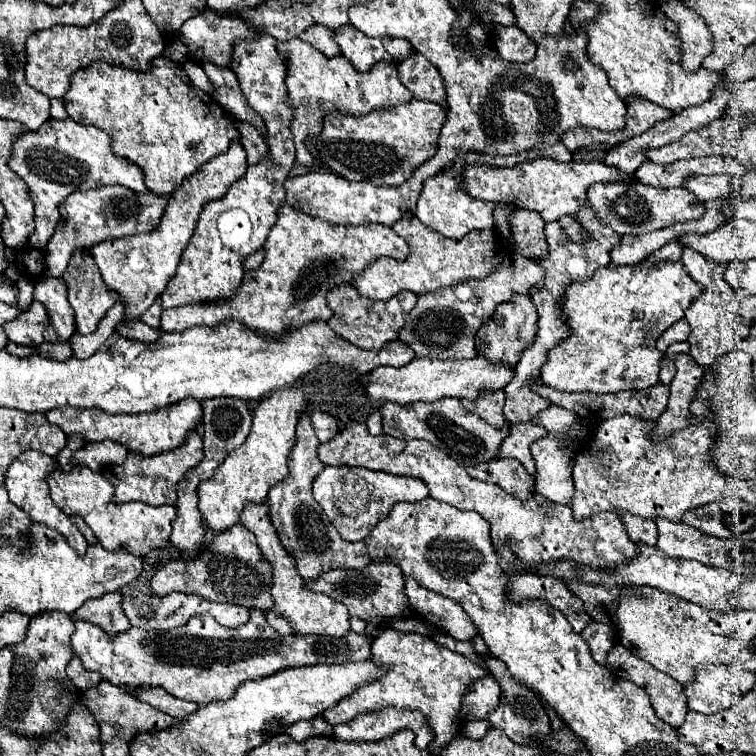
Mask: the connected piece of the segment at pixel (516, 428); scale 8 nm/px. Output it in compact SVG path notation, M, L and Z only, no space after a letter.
M517 423L511 425L511 435L503 441L497 457L513 457L523 463L527 473L535 475L535 461L531 457L529 445L537 441L537 437L545 437L545 429L537 423Z

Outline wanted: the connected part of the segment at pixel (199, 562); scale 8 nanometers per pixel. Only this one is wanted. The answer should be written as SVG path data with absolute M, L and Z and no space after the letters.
M233 525L225 533L217 533L197 559L173 559L163 565L151 579L151 587L157 595L167 595L171 591L197 593L209 601L227 601L241 607L255 607L261 611L273 609L273 599L269 595L269 585L273 583L273 569L265 561L255 535L243 525Z

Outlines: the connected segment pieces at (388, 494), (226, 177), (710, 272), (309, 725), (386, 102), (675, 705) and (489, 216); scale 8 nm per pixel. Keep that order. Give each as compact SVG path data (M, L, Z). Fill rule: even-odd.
M325 467L313 481L313 495L345 541L365 541L371 529L391 513L395 503L421 501L429 497L429 491L415 477L389 475L363 467Z
M231 141L227 153L213 157L211 161L201 165L197 175L187 177L181 183L181 189L171 193L161 223L153 231L137 233L113 241L101 241L91 247L91 255L103 275L103 281L119 293L121 301L127 303L125 307L127 319L139 319L141 313L145 313L153 305L157 295L165 289L165 285L173 277L181 261L181 253L197 225L197 217L201 213L203 203L209 199L221 199L223 193L227 193L227 189L239 177L243 177L245 169L247 169L245 149L239 141Z
M685 247L683 249L683 265L689 271L689 275L703 285L703 293L697 297L697 301L691 303L691 307L685 311L685 319L691 325L691 335L689 335L689 345L691 345L691 357L695 359L695 363L709 373L709 369L715 365L717 355L729 353L737 347L737 343L747 337L747 327L741 325L741 317L739 317L739 299L735 297L735 293L729 289L729 285L723 279L725 273L725 265L717 265L715 261L709 261L707 257L701 257L701 253L697 253L695 249Z
M315 717L313 721L297 721L297 725L287 729L287 735L291 735L295 741L305 741L315 735L331 735L331 729L333 727L329 727L329 723L321 721L321 717Z
M289 39L285 43L279 43L279 53L287 57L287 91L291 105L295 109L295 119L291 125L295 147L297 147L297 163L311 167L313 155L305 147L305 139L315 135L321 129L321 119L335 109L341 109L349 115L363 115L373 109L389 107L389 105L401 105L413 99L413 93L399 81L397 63L379 61L373 65L373 69L361 73L357 71L343 55L325 57L315 47L307 45L301 39Z
M615 645L609 655L607 655L607 663L619 663L619 677L621 679L627 679L627 681L633 681L635 685L647 689L647 695L651 699L651 705L653 709L657 711L657 717L663 717L665 723L673 725L675 729L683 725L685 721L685 715L687 715L687 697L683 693L683 685L673 681L669 675L657 671L653 665L649 665L647 661L635 657L629 649L625 649L623 645Z
M457 159L449 169L443 169L435 177L429 177L427 181L423 181L423 191L417 201L417 217L431 229L435 229L451 239L459 239L459 237L467 235L469 231L493 229L495 203L473 199L459 189L463 167L465 167L465 159Z

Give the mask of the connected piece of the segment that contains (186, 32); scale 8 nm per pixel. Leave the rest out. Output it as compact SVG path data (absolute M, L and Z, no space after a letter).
M207 11L207 13L199 13L195 17L191 17L189 21L183 23L183 27L179 29L179 39L181 43L185 43L189 47L189 53L187 53L187 59L193 61L193 63L215 63L215 65L221 65L221 67L227 67L229 61L231 61L231 53L233 53L233 41L235 39L251 39L251 37L257 37L259 33L255 33L253 29L247 27L247 23L239 21L239 19L233 19L233 17L221 17L213 11Z

